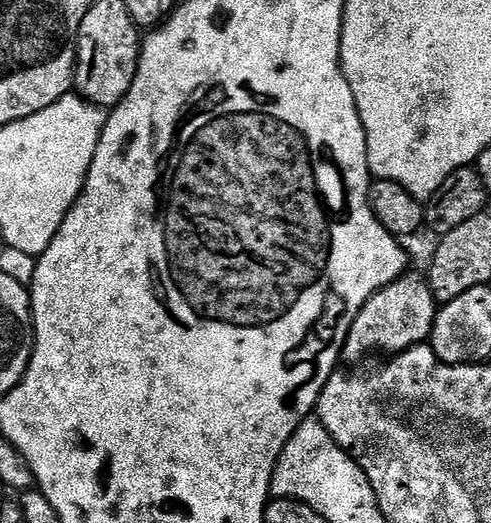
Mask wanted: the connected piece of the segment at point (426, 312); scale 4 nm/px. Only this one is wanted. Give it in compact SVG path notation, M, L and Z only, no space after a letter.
M413 269L406 270L404 275L376 291L365 302L363 309L359 309L345 338L341 359L357 363L376 351L384 357L392 357L400 351L424 344L433 334L433 322L438 310L439 304L431 293L428 278L424 274L416 275Z

